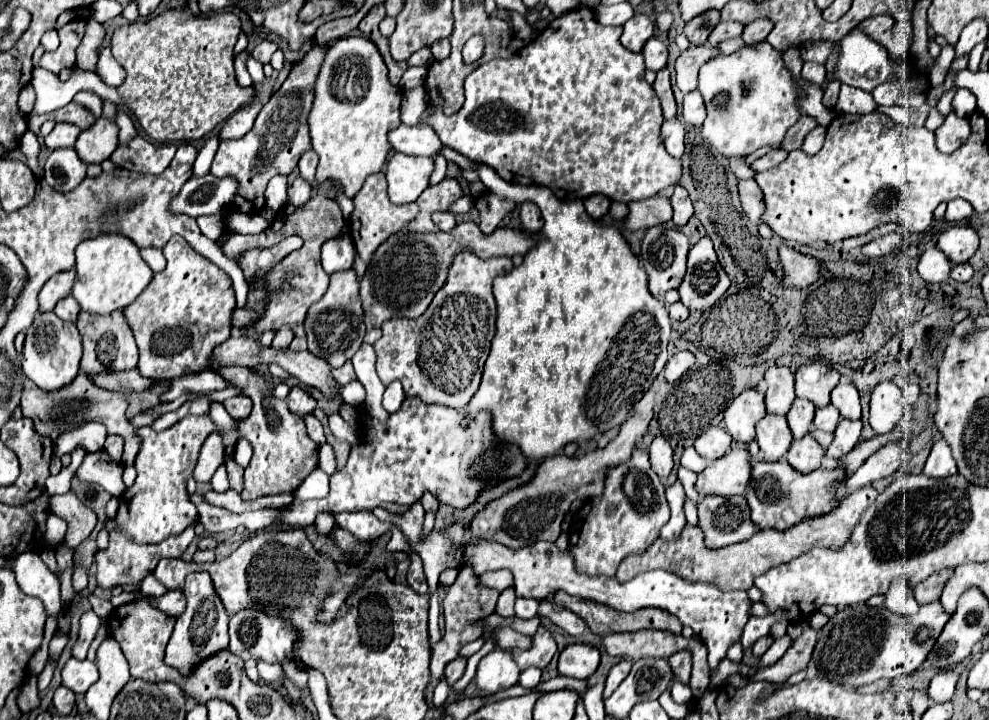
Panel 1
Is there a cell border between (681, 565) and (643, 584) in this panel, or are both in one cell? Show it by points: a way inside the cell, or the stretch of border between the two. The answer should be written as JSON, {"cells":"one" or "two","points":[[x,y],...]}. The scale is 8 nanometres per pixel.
{"cells":"two","points":[[616,576],[616,579],[621,584],[624,584],[635,579],[638,575],[661,569],[687,580],[704,580],[716,585]]}

